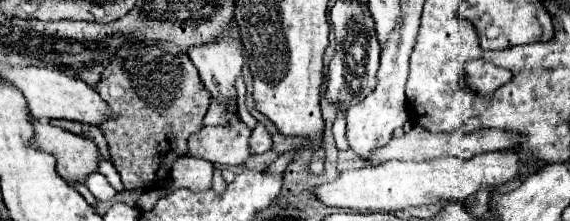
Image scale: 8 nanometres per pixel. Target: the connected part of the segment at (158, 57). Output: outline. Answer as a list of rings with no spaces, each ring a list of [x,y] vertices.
[[[127,42],[105,68],[97,92],[113,112],[113,120],[105,120],[101,130],[125,190],[151,190],[163,184],[171,174],[173,162],[187,156],[187,140],[203,128],[203,118],[211,104],[211,94],[199,80],[199,72],[187,52],[171,42]]]

